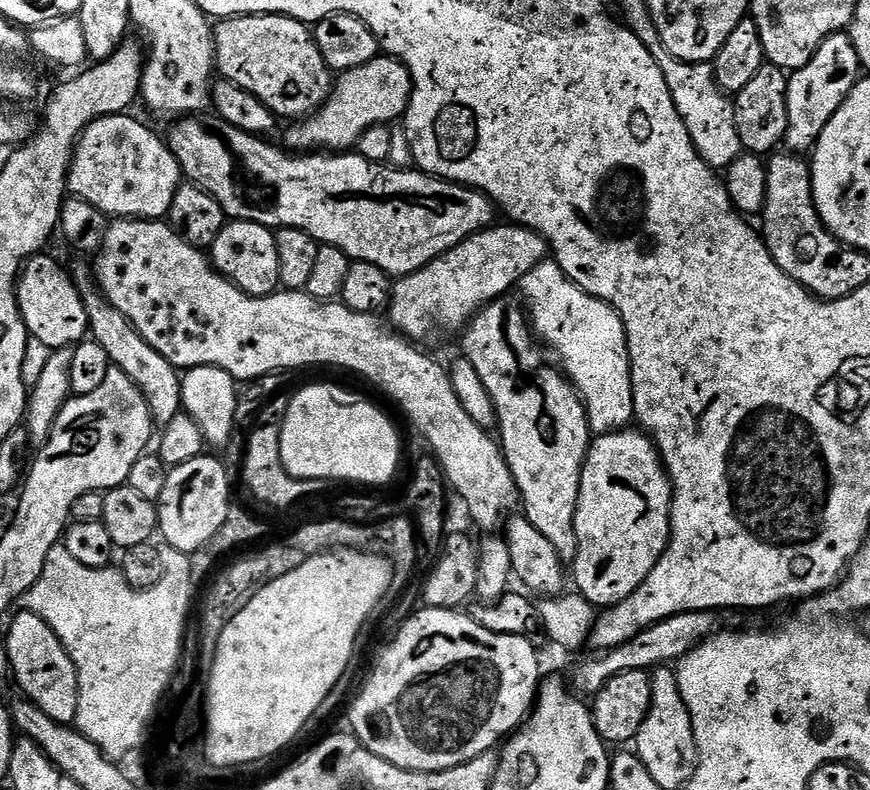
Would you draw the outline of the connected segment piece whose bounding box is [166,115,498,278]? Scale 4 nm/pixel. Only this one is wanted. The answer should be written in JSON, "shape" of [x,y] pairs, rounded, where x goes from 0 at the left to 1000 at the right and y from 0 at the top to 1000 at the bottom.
{"shape":[[[224,146],[203,151],[199,156],[202,158],[194,165],[193,172],[191,171],[191,181],[193,189],[200,195],[202,204],[207,206],[210,227],[224,233],[225,237],[231,238],[237,246],[241,246],[247,251],[251,261],[255,261],[259,275],[267,278],[297,281],[301,286],[314,291],[320,289],[341,289],[352,296],[356,296],[369,310],[378,309],[385,314],[392,314],[405,329],[425,332],[430,337],[444,342],[446,348],[452,352],[470,349],[472,344],[479,344],[482,339],[487,339],[499,327],[513,322],[518,314],[526,311],[545,295],[553,294],[555,289],[567,287],[568,280],[571,277],[569,273],[572,273],[571,265],[556,244],[532,233],[522,233],[517,228],[507,228],[505,223],[494,223],[491,218],[456,213],[447,210],[445,206],[432,208],[428,203],[416,200],[413,195],[337,195],[325,186],[322,189],[316,187],[313,182],[307,182],[309,180],[307,176],[290,172],[285,167],[274,165],[269,159],[261,157],[259,152],[252,149],[243,149],[244,152],[230,151],[234,149]]]}

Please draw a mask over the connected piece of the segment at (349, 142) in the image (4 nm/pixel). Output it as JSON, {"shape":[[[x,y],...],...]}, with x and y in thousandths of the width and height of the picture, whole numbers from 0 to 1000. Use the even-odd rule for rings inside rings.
{"shape":[[[438,68],[421,84],[403,86],[385,103],[380,122],[372,135],[360,142],[348,154],[340,154],[331,167],[330,186],[336,190],[405,190],[414,181],[414,168],[425,165],[432,157],[449,158],[459,153],[469,141],[469,130],[474,127],[474,95],[461,76],[445,68]]]}

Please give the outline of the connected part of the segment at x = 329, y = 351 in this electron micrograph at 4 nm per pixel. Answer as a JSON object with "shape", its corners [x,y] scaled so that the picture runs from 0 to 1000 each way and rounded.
{"shape":[[[133,276],[124,285],[124,294],[120,299],[120,309],[114,319],[109,320],[110,339],[108,334],[108,353],[115,362],[115,368],[120,371],[124,381],[136,392],[140,392],[140,397],[145,397],[145,403],[154,413],[154,418],[159,418],[159,423],[163,423],[163,428],[168,428],[168,433],[172,433],[172,438],[177,438],[177,443],[182,443],[182,448],[186,448],[186,453],[191,453],[203,468],[215,468],[218,466],[231,466],[232,463],[241,463],[243,466],[254,466],[260,468],[260,473],[264,473],[274,484],[280,481],[294,481],[298,476],[308,476],[311,471],[322,471],[325,466],[359,466],[362,461],[383,461],[386,466],[401,466],[405,471],[410,471],[418,481],[424,481],[432,491],[438,491],[467,525],[474,530],[474,537],[492,556],[492,562],[495,576],[505,582],[506,591],[510,595],[511,609],[517,614],[518,622],[524,623],[533,632],[533,638],[538,642],[538,648],[543,652],[543,658],[553,668],[553,675],[570,676],[580,667],[582,659],[594,647],[595,643],[595,624],[593,622],[593,611],[589,604],[589,597],[584,592],[584,587],[579,582],[579,573],[571,558],[566,557],[560,546],[551,542],[545,534],[545,529],[540,529],[540,524],[536,524],[536,519],[531,519],[531,509],[526,509],[526,499],[522,499],[522,489],[520,487],[518,475],[501,456],[495,456],[477,434],[470,433],[459,420],[452,418],[436,399],[416,397],[399,390],[394,382],[374,382],[363,380],[360,375],[355,375],[353,368],[346,367],[343,370],[332,370],[330,367],[318,367],[310,371],[308,375],[289,375],[283,372],[271,359],[266,359],[264,356],[254,349],[244,337],[243,328],[231,315],[225,314],[221,309],[216,309],[207,300],[207,295],[198,287],[197,282],[189,278],[154,278],[151,276]]]}

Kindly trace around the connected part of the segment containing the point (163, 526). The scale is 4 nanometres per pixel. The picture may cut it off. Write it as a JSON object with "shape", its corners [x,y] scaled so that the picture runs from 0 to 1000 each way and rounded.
{"shape":[[[243,575],[194,591],[191,620],[186,620],[186,630],[182,634],[182,673],[185,680],[189,677],[187,687],[203,699],[226,699],[260,661],[266,628],[262,597],[256,585],[247,582]]]}

